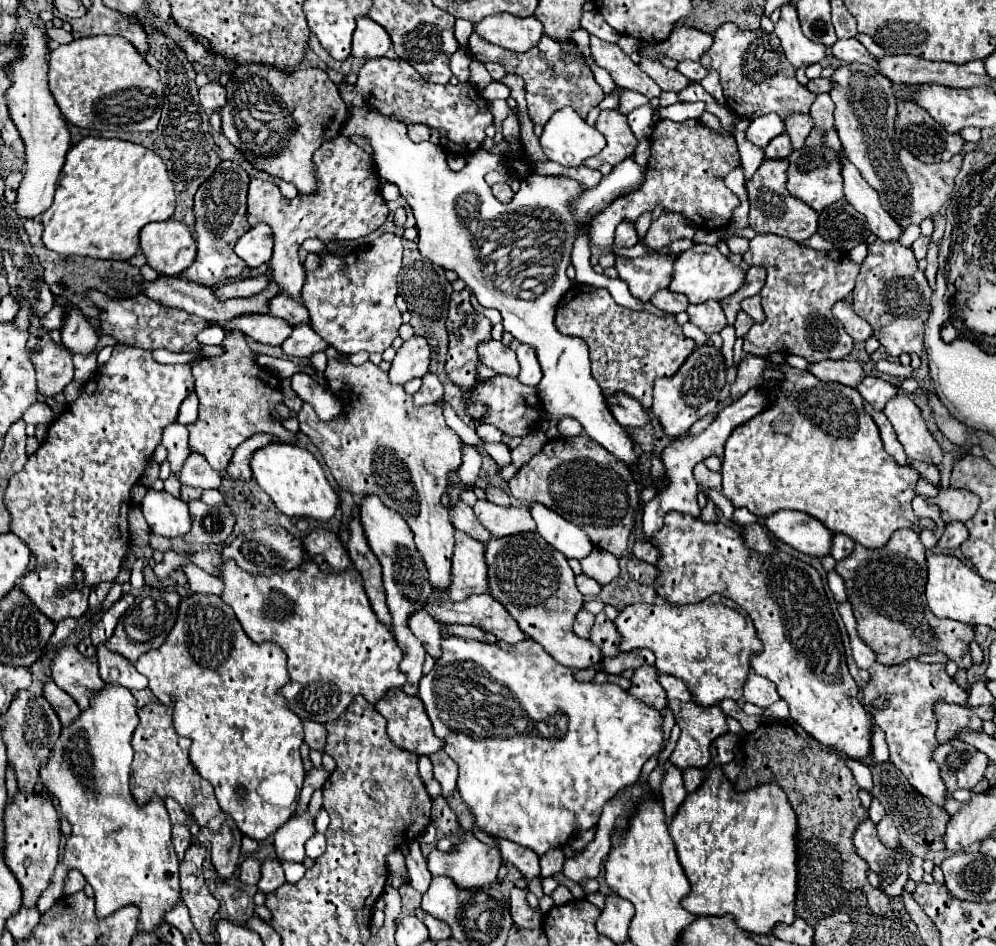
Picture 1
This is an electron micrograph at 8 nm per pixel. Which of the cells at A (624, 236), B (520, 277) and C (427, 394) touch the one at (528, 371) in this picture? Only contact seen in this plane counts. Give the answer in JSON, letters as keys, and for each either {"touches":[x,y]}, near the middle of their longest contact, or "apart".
{"A":"apart","B":{"touches":[537,358]},"C":"apart"}

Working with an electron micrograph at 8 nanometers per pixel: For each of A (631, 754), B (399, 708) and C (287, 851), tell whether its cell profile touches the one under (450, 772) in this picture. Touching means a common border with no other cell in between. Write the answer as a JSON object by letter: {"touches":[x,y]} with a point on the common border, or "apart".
{"A":{"touches":[455,763]},"B":{"touches":[435,752]},"C":"apart"}

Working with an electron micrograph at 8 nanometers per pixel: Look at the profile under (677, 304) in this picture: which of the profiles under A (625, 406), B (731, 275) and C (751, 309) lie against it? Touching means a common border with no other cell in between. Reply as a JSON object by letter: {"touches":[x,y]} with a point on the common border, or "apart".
{"A":"apart","B":{"touches":[680,293]},"C":"apart"}

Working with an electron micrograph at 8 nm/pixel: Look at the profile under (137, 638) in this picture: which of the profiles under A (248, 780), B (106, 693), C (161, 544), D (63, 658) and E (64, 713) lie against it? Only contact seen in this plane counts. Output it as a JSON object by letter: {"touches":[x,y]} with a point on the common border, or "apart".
{"A":{"touches":[165,638]},"B":"apart","C":"apart","D":"apart","E":"apart"}

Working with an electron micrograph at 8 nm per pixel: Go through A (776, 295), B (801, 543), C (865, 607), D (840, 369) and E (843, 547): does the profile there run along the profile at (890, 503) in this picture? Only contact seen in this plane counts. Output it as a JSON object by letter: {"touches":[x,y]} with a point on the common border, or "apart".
{"A":{"touches":[757,355]},"B":{"touches":[802,512]},"C":{"touches":[889,538]},"D":{"touches":[829,381]},"E":{"touches":[845,535]}}

